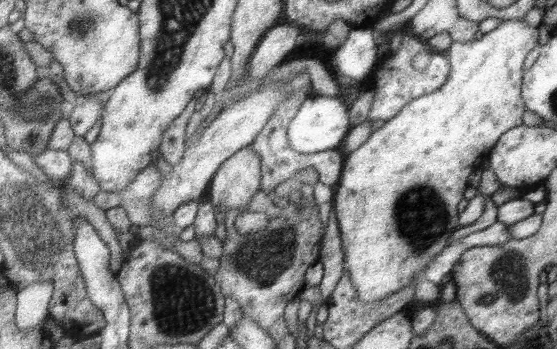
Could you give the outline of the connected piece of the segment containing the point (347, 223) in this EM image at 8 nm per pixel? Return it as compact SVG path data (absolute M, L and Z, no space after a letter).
M524 17L522 19L510 19L510 21L498 21L498 27L488 31L488 33L482 33L482 35L476 35L476 39L470 39L470 41L452 41L452 45L448 47L446 51L446 57L450 61L450 75L446 79L446 83L434 91L434 93L428 93L428 95L422 95L420 99L412 99L408 105L402 107L402 111L386 121L378 131L372 133L372 137L368 139L366 145L362 145L358 151L354 151L352 155L346 155L346 167L344 167L344 177L340 181L340 185L336 187L334 191L334 201L336 201L336 209L338 209L338 221L340 221L340 227L342 227L342 239L344 239L344 253L346 253L346 271L350 273L350 281L352 281L352 287L356 289L360 301L364 305L374 305L382 299L386 299L388 295L396 293L396 289L402 289L406 285L410 285L410 279L412 275L416 273L422 273L428 263L444 249L450 245L452 241L452 233L458 227L458 217L460 217L460 211L458 211L458 203L462 199L462 193L464 189L468 187L468 175L474 171L474 169L480 169L480 165L488 159L490 155L490 149L496 145L496 141L506 133L510 131L512 127L520 127L522 125L522 113L526 111L526 105L524 105L524 99L522 99L522 77L524 77L524 71L522 71L522 61L524 57L528 55L530 49L534 49L538 45L538 31L540 27L528 27L524 23Z

